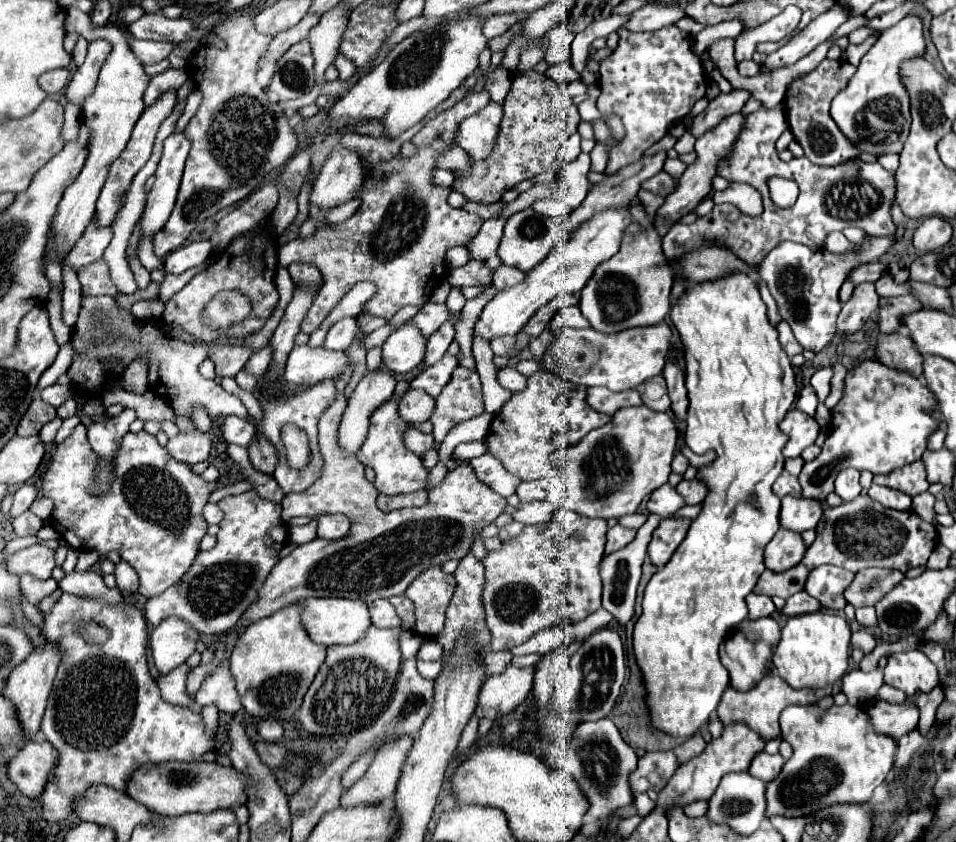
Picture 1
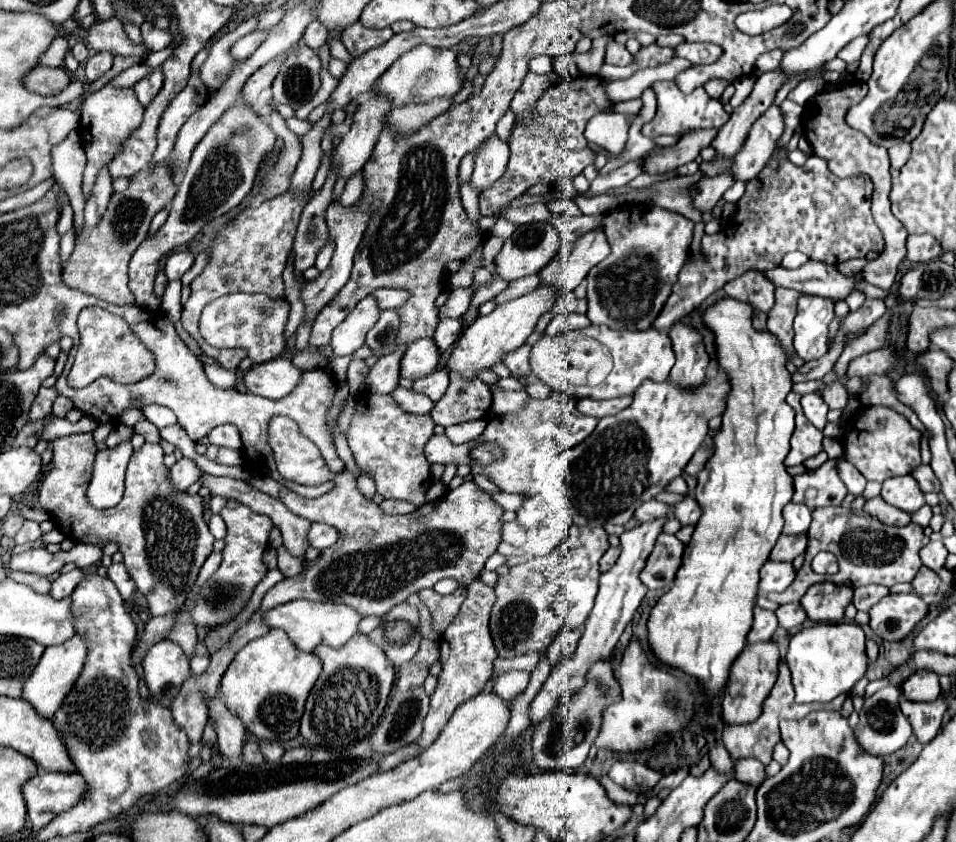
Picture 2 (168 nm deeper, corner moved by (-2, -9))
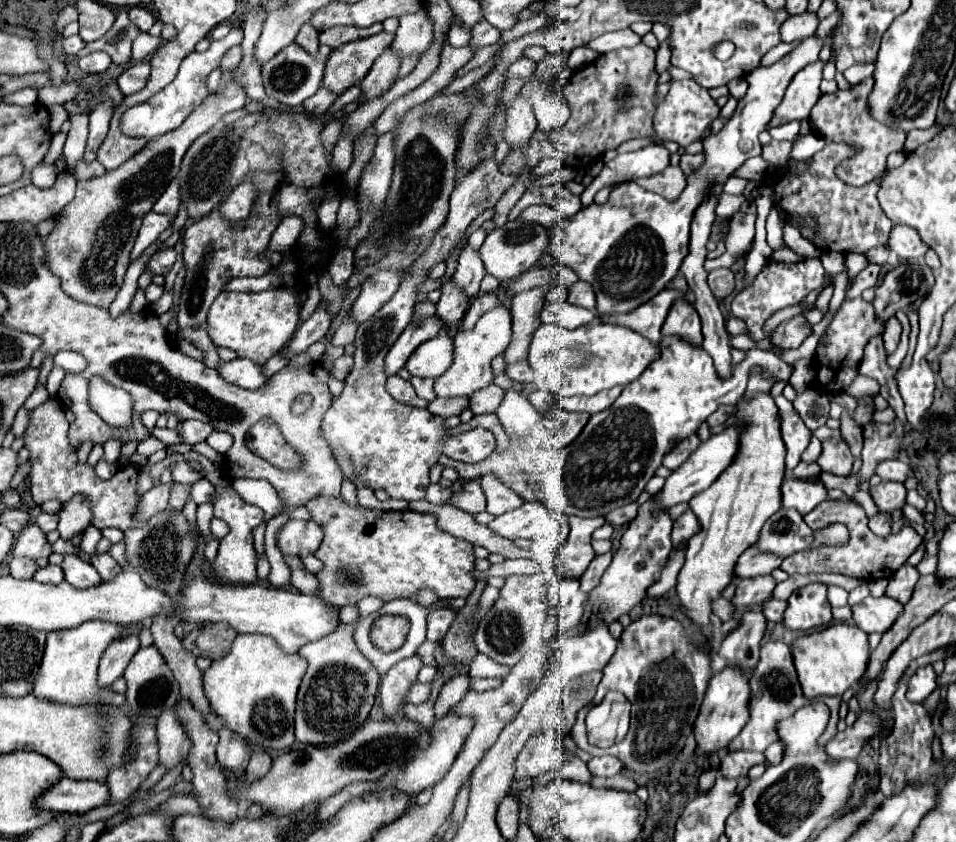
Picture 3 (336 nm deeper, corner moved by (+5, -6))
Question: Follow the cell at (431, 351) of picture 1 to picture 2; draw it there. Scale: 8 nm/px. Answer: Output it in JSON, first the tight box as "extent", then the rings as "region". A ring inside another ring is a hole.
{"extent":[433,319,463,353],"region":[[[441,319],[433,335],[439,351],[441,353],[447,351],[459,339],[461,331],[463,331],[463,319]]]}

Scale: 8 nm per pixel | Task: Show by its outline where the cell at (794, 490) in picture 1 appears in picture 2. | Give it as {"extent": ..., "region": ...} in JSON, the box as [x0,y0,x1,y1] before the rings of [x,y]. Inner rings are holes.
{"extent":[781,503,811,535],"region":[[[789,503],[783,509],[783,531],[781,535],[801,535],[807,533],[809,523],[811,523],[811,509],[805,505],[797,505],[797,503]]]}

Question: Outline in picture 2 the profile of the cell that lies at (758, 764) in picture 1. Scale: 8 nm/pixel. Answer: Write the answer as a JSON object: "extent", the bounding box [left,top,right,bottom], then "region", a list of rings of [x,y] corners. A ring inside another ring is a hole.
{"extent":[735,759,765,785],"region":[[[739,759],[735,763],[735,779],[737,781],[747,781],[753,785],[761,785],[761,781],[765,781],[765,765],[757,759]]]}

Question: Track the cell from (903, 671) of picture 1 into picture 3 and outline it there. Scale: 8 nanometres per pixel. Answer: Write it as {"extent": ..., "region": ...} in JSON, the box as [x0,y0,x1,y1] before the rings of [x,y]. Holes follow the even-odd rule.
{"extent":[906,666,936,702],"region":[[[924,666],[924,668],[918,668],[916,674],[910,678],[906,698],[910,702],[922,702],[934,690],[936,690],[936,674],[932,666]]]}

